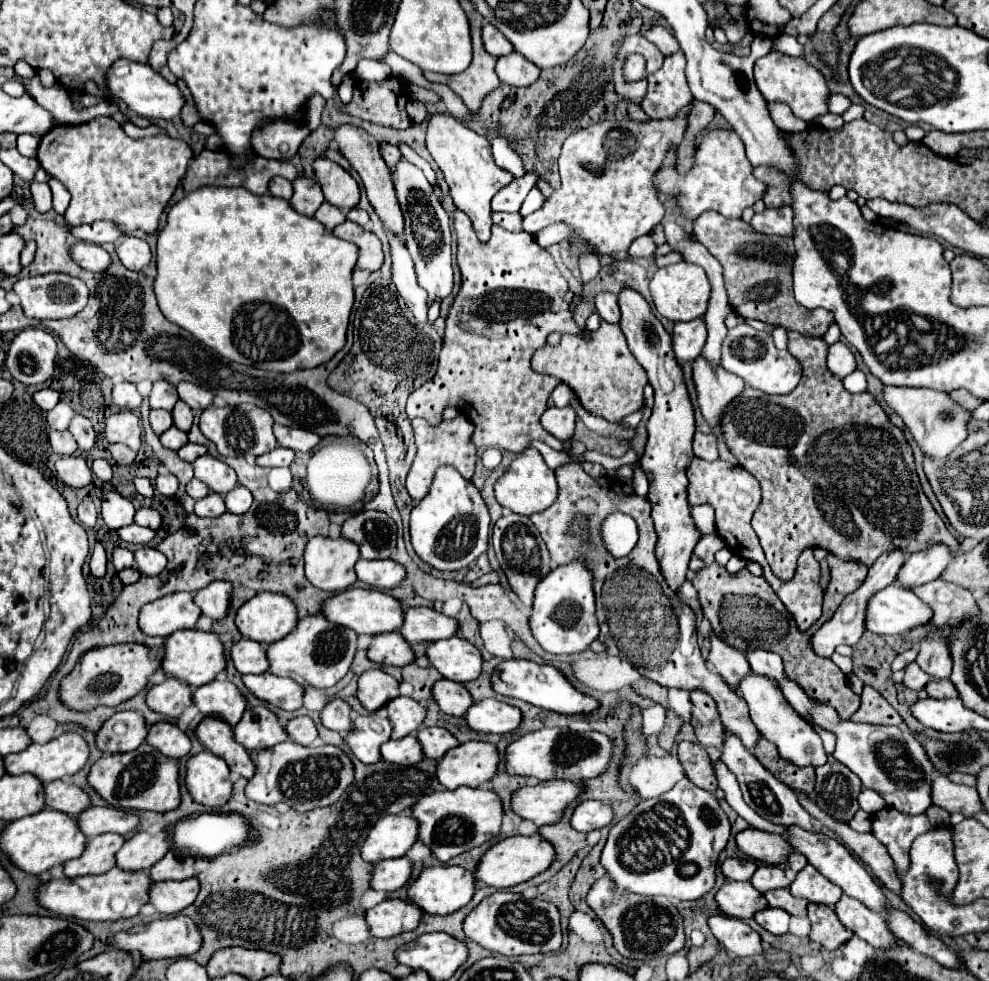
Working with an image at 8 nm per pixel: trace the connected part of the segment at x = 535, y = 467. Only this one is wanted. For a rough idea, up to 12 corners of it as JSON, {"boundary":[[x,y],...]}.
{"boundary":[[520,452],[498,478],[496,500],[516,514],[556,502],[540,452]]}

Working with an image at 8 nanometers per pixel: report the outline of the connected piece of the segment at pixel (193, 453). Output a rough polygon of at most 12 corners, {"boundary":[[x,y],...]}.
{"boundary":[[188,442],[178,450],[184,462],[194,462],[204,456],[208,448],[204,444]]}

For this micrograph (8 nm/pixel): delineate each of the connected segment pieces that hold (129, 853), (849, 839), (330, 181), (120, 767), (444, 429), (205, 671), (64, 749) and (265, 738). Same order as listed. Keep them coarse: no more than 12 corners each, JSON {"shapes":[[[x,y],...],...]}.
{"shapes":[[[136,832],[116,854],[122,870],[150,870],[172,848],[168,832]],[[800,790],[804,810],[836,832],[892,892],[900,894],[894,862],[872,834],[824,814]],[[328,158],[314,162],[324,198],[338,208],[354,208],[358,182]],[[142,742],[102,756],[88,782],[124,810],[180,806],[180,768]],[[464,416],[412,420],[418,454],[406,490],[418,502],[440,464],[470,480],[474,424]],[[178,630],[162,670],[198,688],[226,668],[216,632]],[[64,732],[48,744],[8,754],[8,774],[32,772],[42,782],[76,774],[88,742]],[[266,706],[248,708],[234,728],[246,750],[288,740]]]}

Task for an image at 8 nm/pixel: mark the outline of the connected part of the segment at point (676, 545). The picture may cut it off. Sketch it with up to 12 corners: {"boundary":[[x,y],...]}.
{"boundary":[[622,290],[620,328],[654,388],[640,466],[668,586],[702,536],[686,468],[694,410],[672,336]]}

